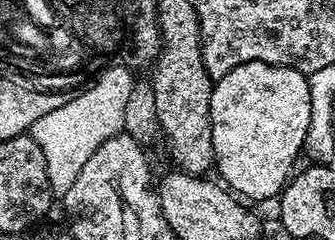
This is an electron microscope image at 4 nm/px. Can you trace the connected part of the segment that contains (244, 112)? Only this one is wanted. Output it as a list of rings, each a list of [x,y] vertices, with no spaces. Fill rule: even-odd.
[[[249,62],[229,70],[211,89],[213,168],[219,171],[218,179],[248,201],[274,201],[291,179],[299,152],[301,156],[304,151],[310,113],[309,82],[296,68]]]

